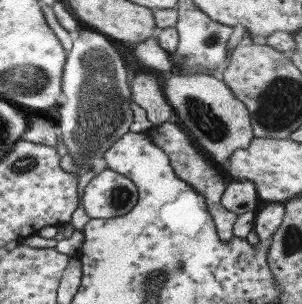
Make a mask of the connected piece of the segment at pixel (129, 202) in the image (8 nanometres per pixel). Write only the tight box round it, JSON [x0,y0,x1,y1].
[82,168,137,219]

